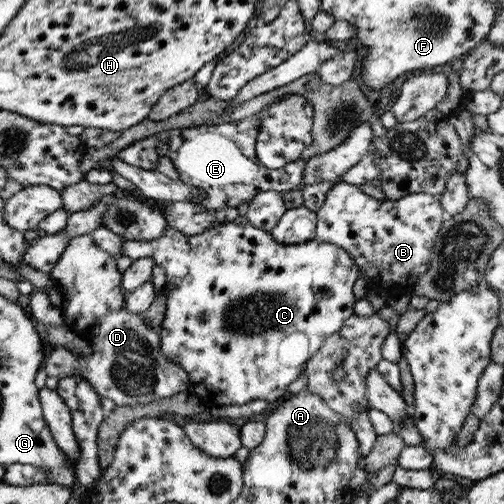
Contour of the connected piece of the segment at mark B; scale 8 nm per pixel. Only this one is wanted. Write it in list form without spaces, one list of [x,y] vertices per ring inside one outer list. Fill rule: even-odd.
[[[341,180],[327,190],[323,204],[314,213],[315,240],[337,245],[351,255],[367,283],[377,278],[377,284],[389,284],[395,294],[404,295],[411,294],[417,278],[427,269],[437,231],[445,219],[434,195],[415,193],[394,201],[377,200]]]

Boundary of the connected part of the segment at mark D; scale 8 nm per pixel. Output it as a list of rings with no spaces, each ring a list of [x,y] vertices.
[[[57,208],[39,220],[36,227],[43,234],[57,234],[59,230],[64,230],[69,235],[65,249],[50,268],[48,276],[52,284],[63,292],[65,304],[57,307],[61,308],[67,320],[64,326],[87,338],[91,352],[77,360],[62,346],[49,350],[43,362],[46,375],[57,379],[81,375],[91,383],[97,395],[109,398],[116,406],[145,404],[190,388],[183,367],[169,361],[159,351],[157,330],[145,323],[142,314],[125,309],[122,273],[117,270],[116,258],[99,248],[89,233],[71,237],[68,221],[68,213],[63,208]]]

